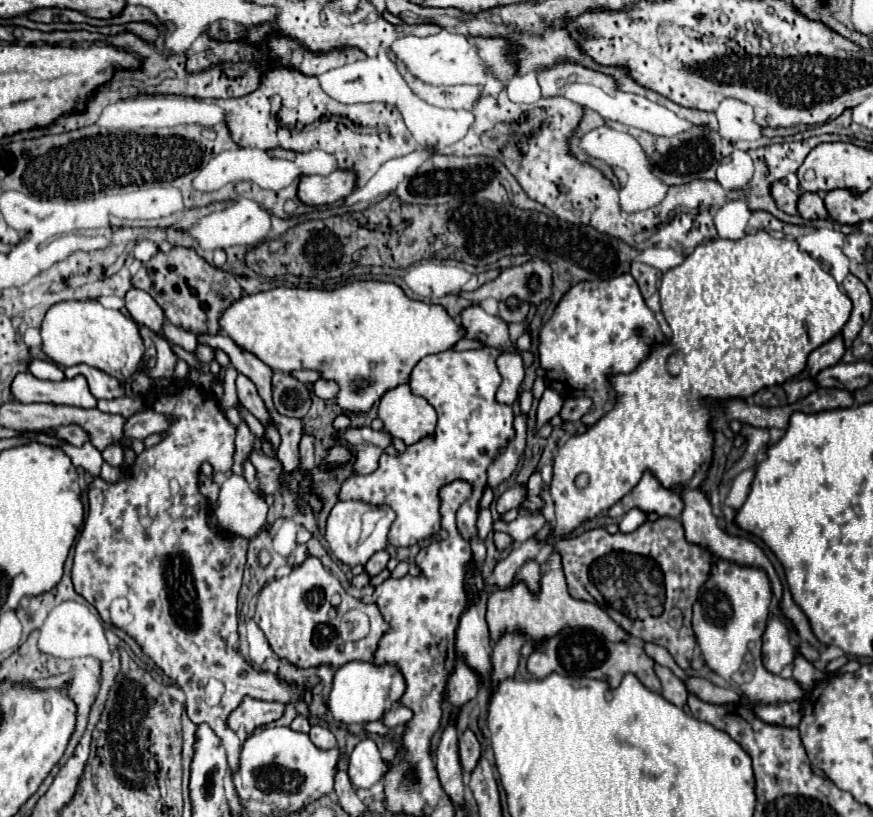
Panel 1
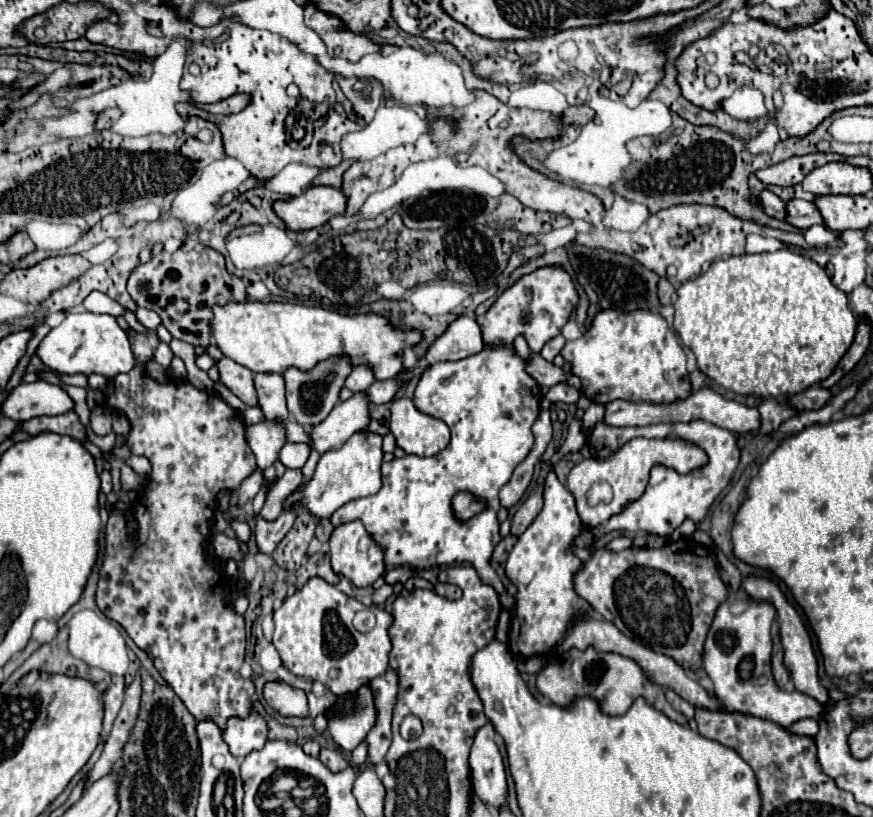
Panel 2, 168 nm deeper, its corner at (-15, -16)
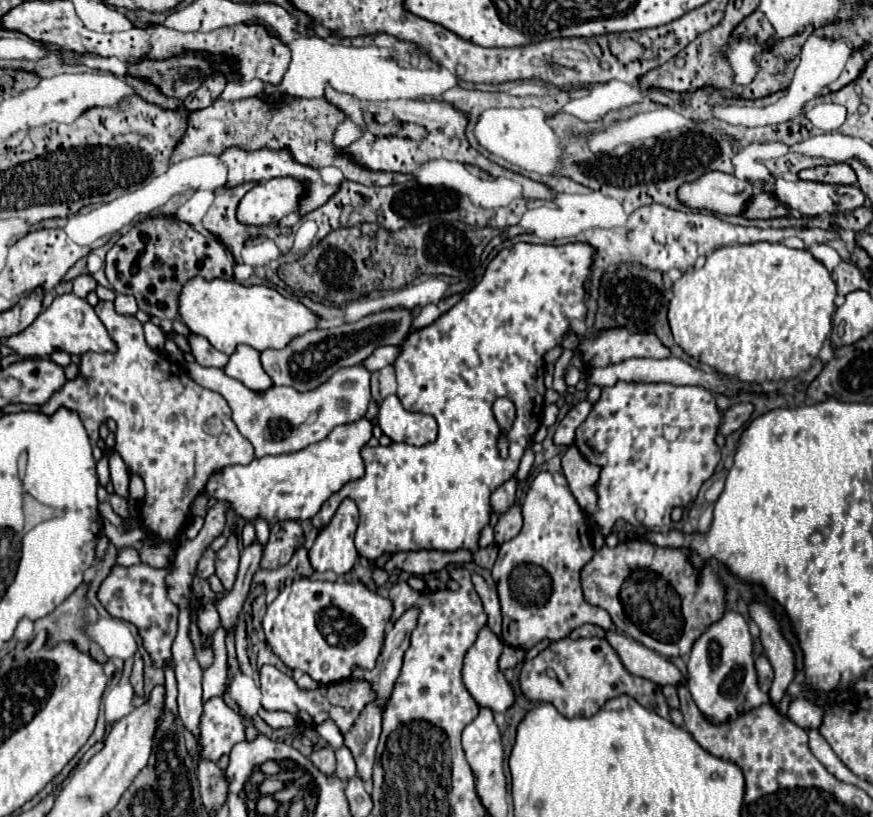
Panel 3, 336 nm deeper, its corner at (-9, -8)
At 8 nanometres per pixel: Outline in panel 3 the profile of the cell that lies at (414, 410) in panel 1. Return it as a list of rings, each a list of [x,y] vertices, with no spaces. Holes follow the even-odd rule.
[[[387,396],[381,402],[377,422],[393,442],[425,446],[437,440],[437,420],[429,414],[405,410],[397,396]]]

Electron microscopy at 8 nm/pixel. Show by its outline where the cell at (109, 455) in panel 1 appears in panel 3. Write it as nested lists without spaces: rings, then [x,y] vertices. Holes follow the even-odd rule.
[[[113,454],[109,458],[109,472],[111,472],[111,482],[115,492],[121,492],[123,496],[127,496],[127,486],[129,486],[129,468],[123,462],[123,458],[119,454]]]

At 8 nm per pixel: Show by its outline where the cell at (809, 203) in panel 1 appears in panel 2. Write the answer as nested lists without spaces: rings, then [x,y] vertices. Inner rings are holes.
[[[793,198],[793,200],[787,202],[787,222],[793,224],[795,228],[807,230],[813,224],[823,224],[823,218],[817,212],[817,208],[815,208],[813,202]]]

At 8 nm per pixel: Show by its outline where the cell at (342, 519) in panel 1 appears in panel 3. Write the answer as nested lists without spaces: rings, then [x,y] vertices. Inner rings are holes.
[[[343,500],[331,522],[319,532],[313,548],[309,550],[311,566],[317,572],[333,570],[335,574],[347,574],[353,570],[359,554],[353,546],[359,514],[353,500]]]

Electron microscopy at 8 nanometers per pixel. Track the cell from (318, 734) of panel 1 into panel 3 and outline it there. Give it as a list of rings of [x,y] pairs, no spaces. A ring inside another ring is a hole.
[[[323,746],[323,748],[315,750],[315,752],[311,754],[311,760],[313,760],[313,764],[315,764],[323,774],[327,774],[327,776],[331,776],[331,774],[335,772],[335,752],[333,752],[331,746]]]

